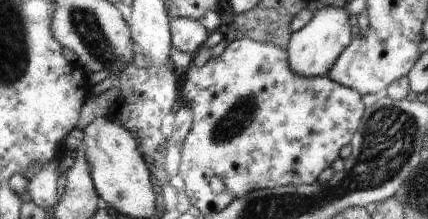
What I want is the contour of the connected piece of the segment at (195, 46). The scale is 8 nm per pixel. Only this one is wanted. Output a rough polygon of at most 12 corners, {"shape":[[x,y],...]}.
{"shape":[[173,18],[173,48],[195,56],[211,36],[193,18]]}

